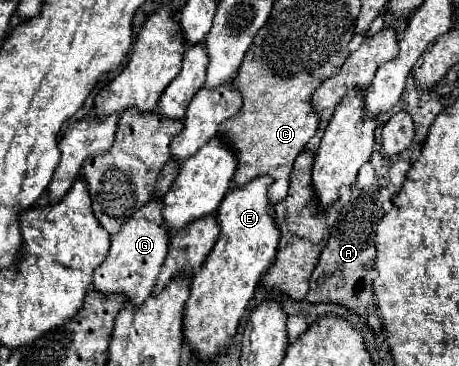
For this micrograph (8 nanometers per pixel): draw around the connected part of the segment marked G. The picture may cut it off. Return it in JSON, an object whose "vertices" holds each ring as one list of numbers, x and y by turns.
{"vertices":[[151,197,141,209,137,209,137,213,133,213,125,227,121,227,121,231,111,237,111,249,107,257,93,273,95,289,103,295,125,293,125,297,135,303,145,301,145,297,151,295,155,287,159,267,167,255,167,245,169,233,163,221,163,199]]}

